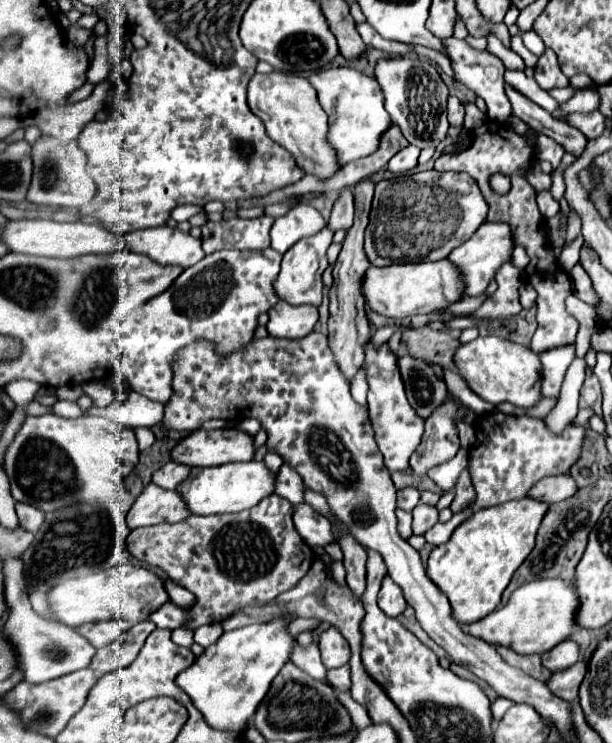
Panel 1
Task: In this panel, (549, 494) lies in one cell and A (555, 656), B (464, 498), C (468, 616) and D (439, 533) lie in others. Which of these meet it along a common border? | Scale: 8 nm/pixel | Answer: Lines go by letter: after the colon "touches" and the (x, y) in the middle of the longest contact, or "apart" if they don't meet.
A: apart
B: apart
C: touches (538, 500)
D: apart

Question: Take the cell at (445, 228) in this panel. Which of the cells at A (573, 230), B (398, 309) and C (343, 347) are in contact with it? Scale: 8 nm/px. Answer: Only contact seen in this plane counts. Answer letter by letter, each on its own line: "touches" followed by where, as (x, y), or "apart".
A: apart
B: touches (408, 262)
C: touches (366, 227)

